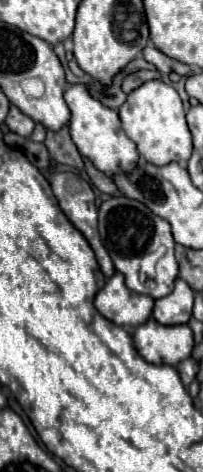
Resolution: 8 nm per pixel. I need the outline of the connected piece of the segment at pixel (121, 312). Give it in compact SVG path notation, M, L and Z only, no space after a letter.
M116 271L114 277L108 279L106 285L98 291L94 305L112 323L134 329L152 317L154 299L130 291L124 285L124 275Z

